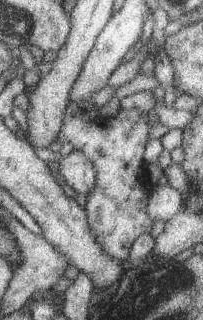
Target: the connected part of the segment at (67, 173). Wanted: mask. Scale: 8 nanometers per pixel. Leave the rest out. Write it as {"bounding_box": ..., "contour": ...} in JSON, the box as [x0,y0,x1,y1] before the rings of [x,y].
{"bounding_box":[60,149,97,194],"contour":[[[75,149],[66,157],[60,157],[60,174],[66,184],[79,194],[90,194],[97,186],[97,172],[89,159]]]}

